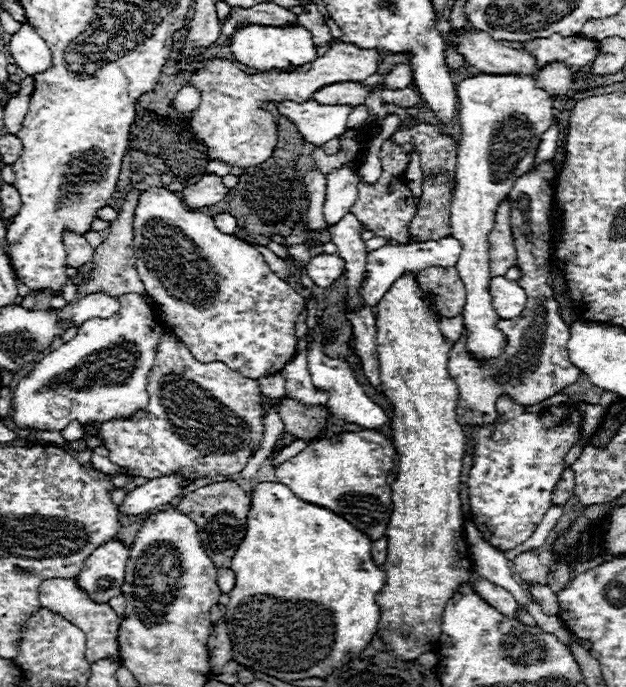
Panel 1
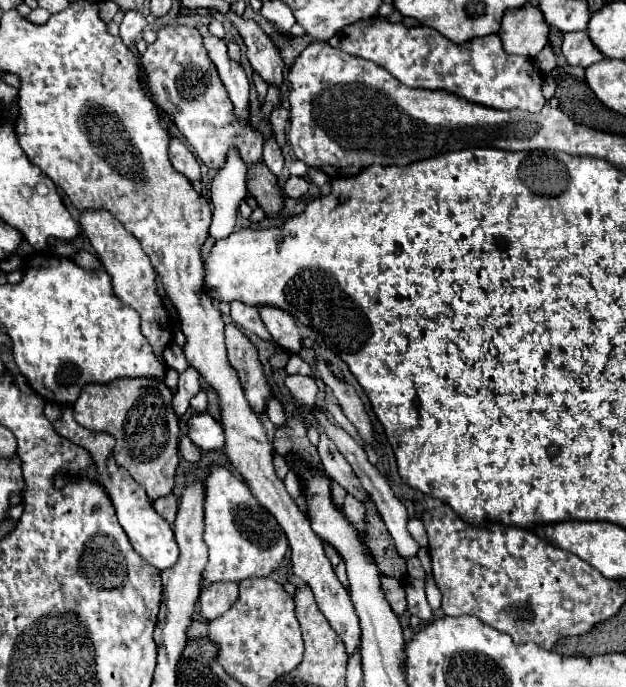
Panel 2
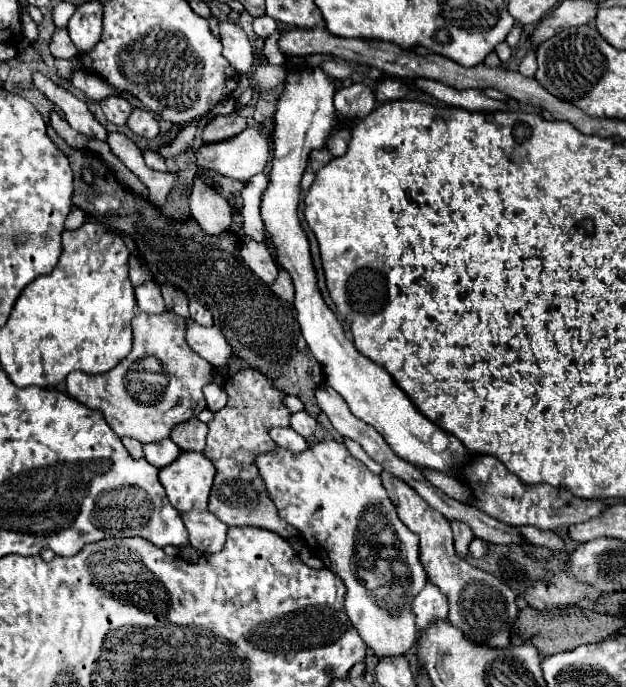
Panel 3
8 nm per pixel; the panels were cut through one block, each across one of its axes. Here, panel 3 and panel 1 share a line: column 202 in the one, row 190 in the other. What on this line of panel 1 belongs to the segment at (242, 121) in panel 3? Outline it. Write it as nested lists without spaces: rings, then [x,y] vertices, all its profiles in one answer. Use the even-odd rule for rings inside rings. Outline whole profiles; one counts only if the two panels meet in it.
[[[130,190],[124,196],[124,204],[118,210],[118,218],[114,222],[110,222],[110,234],[108,238],[96,248],[94,252],[94,260],[96,260],[96,272],[92,274],[92,280],[86,286],[78,286],[78,294],[82,296],[84,292],[108,292],[108,294],[126,294],[134,292],[136,294],[146,294],[144,284],[140,282],[136,270],[136,257],[132,250],[132,240],[134,240],[134,208],[138,204],[138,194],[140,190]]]

